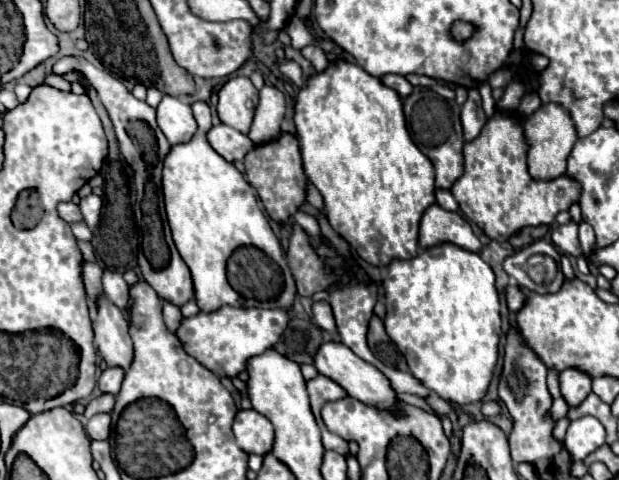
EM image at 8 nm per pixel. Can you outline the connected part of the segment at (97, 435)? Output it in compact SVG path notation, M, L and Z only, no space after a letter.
M97 414L89 420L85 426L91 440L107 440L111 432L111 416L109 414Z

